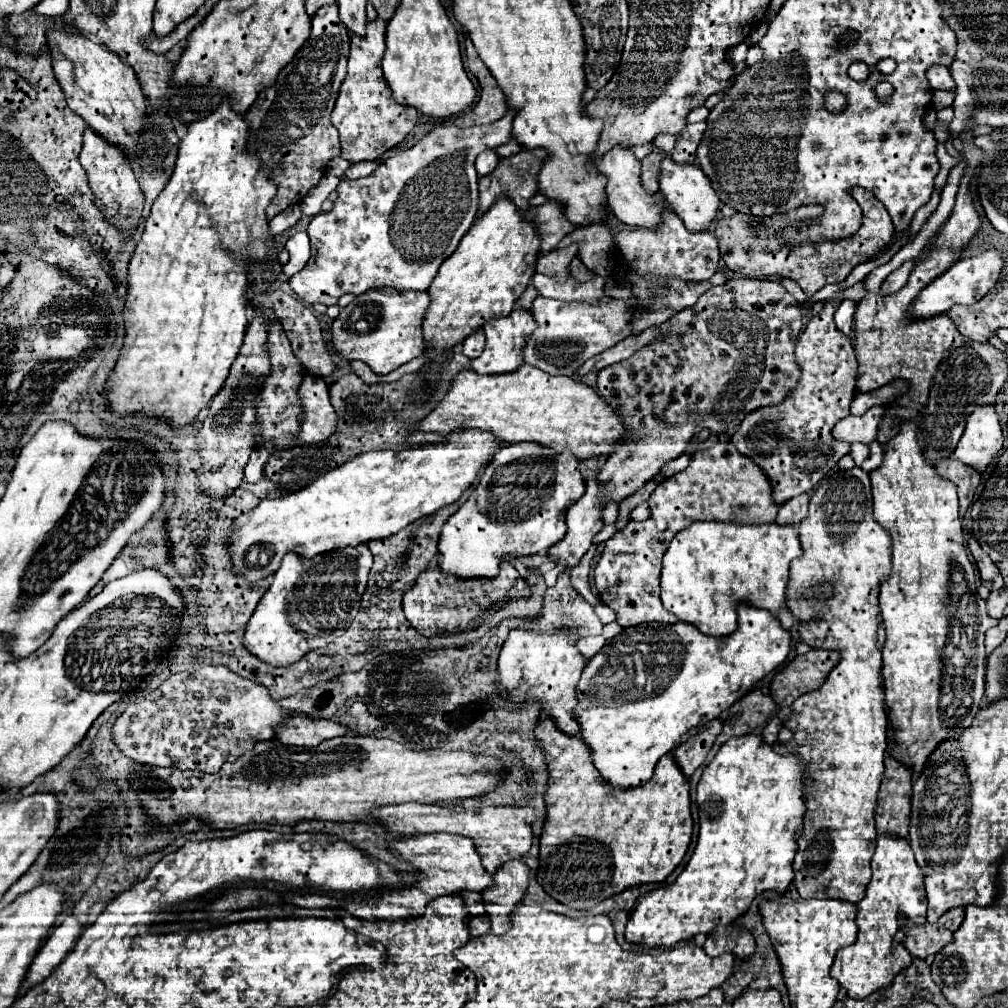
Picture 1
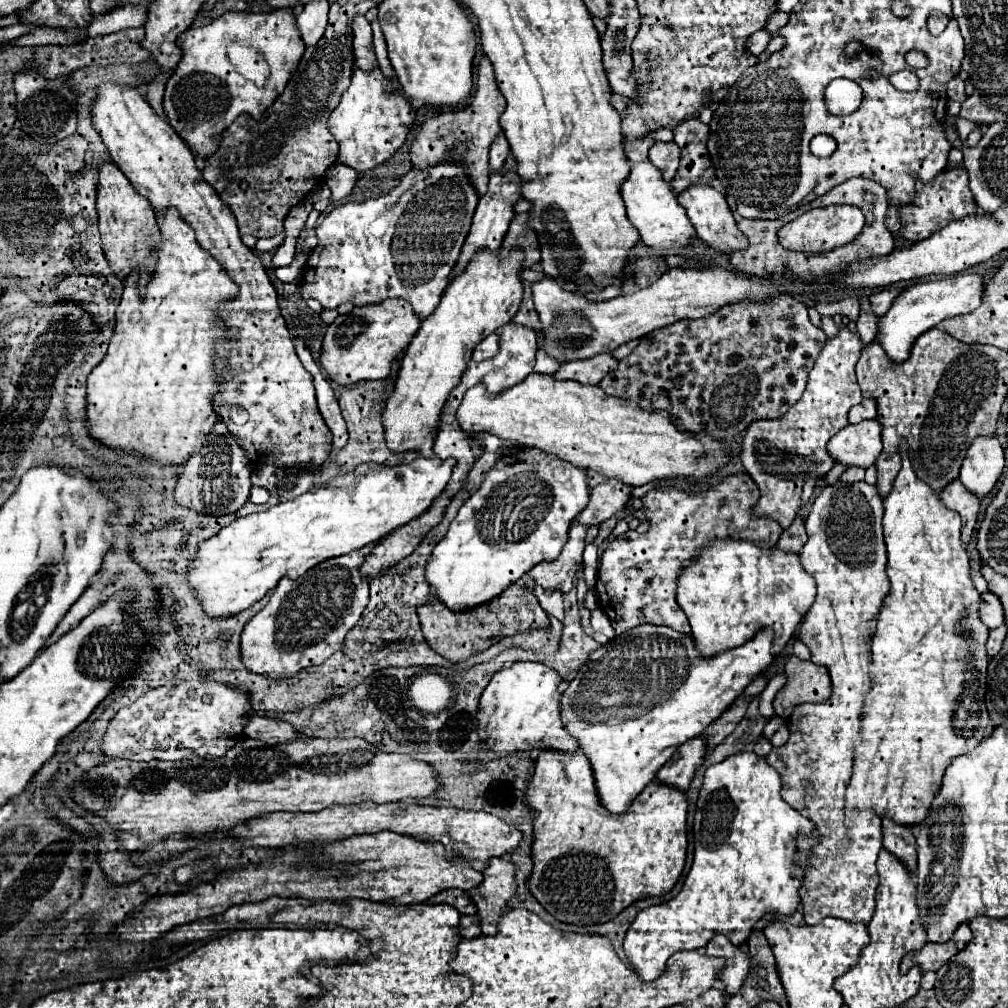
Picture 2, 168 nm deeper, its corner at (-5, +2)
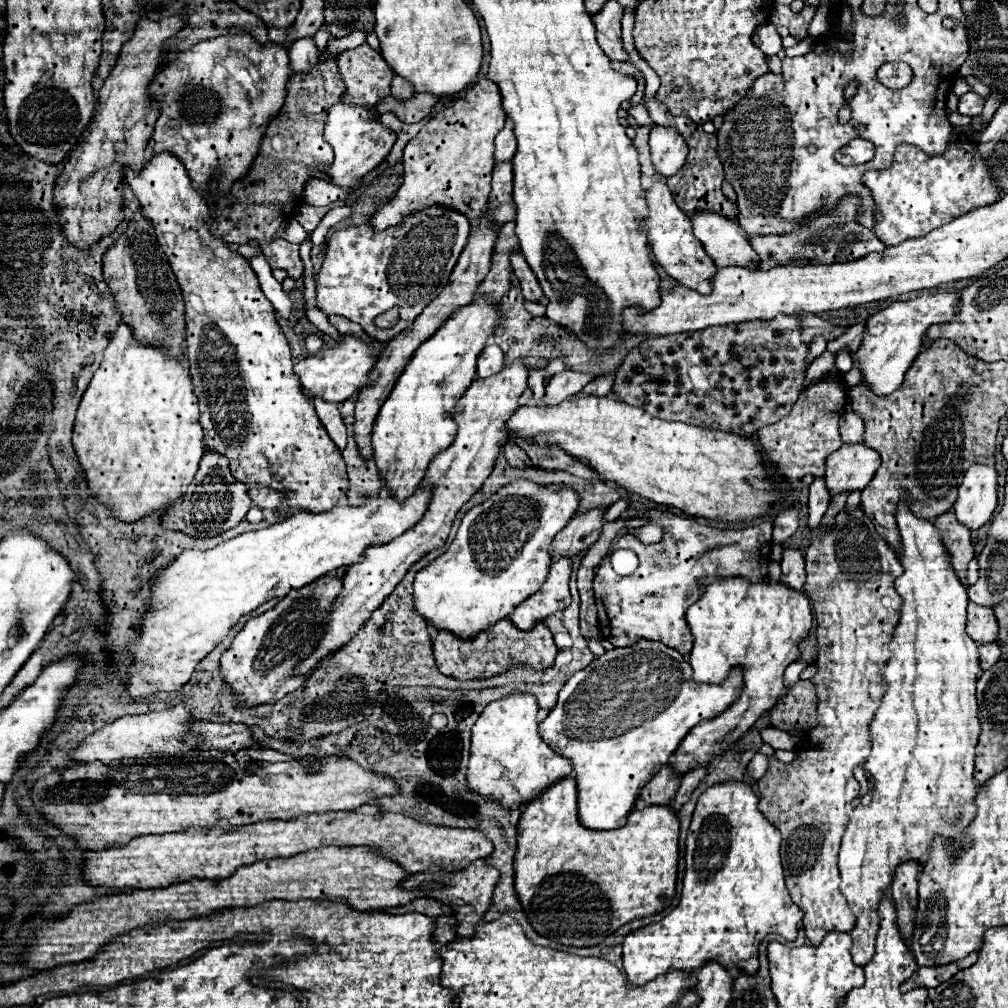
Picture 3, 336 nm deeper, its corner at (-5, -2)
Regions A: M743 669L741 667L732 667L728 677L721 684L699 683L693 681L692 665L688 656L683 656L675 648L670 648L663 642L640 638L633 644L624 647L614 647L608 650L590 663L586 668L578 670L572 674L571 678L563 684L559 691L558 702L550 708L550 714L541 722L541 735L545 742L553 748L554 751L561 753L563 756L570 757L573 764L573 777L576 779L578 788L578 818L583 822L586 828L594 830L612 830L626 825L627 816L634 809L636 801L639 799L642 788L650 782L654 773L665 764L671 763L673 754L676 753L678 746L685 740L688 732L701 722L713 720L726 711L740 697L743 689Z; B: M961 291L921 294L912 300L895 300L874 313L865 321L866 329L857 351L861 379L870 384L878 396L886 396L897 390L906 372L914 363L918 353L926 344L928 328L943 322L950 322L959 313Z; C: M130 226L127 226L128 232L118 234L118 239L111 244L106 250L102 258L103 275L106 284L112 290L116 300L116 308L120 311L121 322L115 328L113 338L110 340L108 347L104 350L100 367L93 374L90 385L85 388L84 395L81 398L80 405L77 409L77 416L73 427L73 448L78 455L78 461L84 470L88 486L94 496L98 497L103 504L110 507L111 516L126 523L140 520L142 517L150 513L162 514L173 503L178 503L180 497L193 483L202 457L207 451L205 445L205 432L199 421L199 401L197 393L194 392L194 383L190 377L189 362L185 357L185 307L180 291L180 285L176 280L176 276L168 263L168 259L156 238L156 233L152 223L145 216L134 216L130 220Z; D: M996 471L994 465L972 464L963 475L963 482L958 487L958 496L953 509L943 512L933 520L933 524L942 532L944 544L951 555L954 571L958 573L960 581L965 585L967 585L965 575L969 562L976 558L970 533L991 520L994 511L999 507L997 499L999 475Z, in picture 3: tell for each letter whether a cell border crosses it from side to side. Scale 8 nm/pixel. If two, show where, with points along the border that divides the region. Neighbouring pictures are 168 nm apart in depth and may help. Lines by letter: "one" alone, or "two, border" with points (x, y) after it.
A: one
B: one
C: two, border (121, 321), (143, 343), (161, 344), (170, 353), (184, 357)
D: two, border (953, 508), (955, 516), (971, 530)

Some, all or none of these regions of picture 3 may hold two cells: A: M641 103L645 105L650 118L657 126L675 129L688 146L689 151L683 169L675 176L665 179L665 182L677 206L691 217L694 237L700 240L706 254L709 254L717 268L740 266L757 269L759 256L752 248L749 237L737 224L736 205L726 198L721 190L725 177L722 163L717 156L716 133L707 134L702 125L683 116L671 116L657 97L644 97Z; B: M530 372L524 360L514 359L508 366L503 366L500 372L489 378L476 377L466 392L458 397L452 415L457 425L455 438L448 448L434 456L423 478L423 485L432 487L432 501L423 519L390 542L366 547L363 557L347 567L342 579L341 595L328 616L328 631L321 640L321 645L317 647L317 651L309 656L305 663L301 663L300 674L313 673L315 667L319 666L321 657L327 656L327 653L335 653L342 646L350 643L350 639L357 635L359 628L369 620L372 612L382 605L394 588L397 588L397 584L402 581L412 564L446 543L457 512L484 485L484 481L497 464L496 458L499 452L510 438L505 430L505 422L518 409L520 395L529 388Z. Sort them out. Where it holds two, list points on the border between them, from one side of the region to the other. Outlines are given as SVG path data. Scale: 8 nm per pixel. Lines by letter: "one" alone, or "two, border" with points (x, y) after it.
A: two, border (690, 216), (697, 210), (710, 209), (730, 218), (735, 218)
B: one

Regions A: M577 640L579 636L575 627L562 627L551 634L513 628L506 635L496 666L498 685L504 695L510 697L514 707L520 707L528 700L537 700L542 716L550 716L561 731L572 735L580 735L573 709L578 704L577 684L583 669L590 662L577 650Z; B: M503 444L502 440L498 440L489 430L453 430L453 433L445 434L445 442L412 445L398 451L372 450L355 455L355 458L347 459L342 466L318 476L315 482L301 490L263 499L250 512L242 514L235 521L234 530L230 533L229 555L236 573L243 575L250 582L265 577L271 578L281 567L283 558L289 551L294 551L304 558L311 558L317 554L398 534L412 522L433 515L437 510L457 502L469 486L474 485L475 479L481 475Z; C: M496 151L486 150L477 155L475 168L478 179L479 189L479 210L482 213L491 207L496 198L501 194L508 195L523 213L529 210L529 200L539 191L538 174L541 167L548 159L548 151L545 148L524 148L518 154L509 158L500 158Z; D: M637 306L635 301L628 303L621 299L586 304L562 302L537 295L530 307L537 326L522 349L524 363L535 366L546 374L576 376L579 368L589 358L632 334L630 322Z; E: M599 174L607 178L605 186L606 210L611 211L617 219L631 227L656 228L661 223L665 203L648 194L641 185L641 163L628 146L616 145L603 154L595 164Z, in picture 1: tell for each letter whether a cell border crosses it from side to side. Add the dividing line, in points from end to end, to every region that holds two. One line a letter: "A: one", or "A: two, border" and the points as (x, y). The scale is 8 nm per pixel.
A: one
B: one
C: two, border (500, 158), (496, 167), (490, 173), (480, 178)
D: one
E: one

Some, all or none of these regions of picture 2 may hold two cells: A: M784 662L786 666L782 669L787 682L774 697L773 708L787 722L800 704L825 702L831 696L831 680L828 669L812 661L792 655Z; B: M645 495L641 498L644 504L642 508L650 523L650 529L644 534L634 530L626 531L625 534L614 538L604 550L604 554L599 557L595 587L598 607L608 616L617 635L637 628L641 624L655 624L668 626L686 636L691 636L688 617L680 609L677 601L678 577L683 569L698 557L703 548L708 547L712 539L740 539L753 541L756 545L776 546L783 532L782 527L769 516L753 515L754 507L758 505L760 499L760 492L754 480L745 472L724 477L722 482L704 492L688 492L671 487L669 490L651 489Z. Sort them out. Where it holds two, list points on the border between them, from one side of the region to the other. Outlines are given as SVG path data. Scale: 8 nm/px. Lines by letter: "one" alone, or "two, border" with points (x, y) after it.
A: one
B: one

